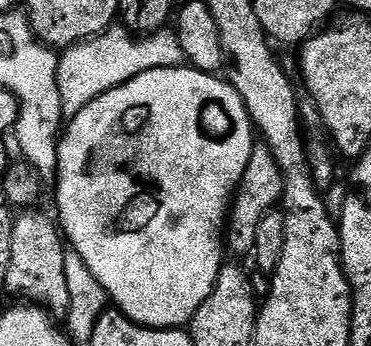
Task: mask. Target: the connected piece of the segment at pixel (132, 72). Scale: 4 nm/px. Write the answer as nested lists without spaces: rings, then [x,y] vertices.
[[[112,27],[97,37],[62,50],[57,67],[57,87],[61,91],[64,118],[77,116],[93,103],[93,99],[105,95],[105,91],[113,91],[145,71],[180,68],[183,52],[176,34],[167,32],[135,36],[122,27]]]

